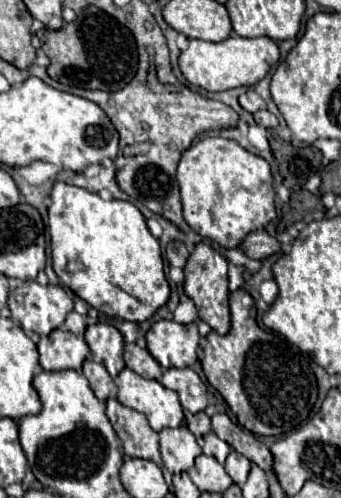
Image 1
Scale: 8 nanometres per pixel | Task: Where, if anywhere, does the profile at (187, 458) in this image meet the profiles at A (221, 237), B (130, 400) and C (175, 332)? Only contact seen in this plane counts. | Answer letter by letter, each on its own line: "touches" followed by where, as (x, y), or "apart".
A: apart
B: touches (171, 427)
C: apart

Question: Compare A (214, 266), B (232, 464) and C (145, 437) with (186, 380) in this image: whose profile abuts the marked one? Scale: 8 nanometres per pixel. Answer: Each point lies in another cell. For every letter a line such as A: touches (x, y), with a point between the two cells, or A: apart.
A: apart
B: apart
C: apart

